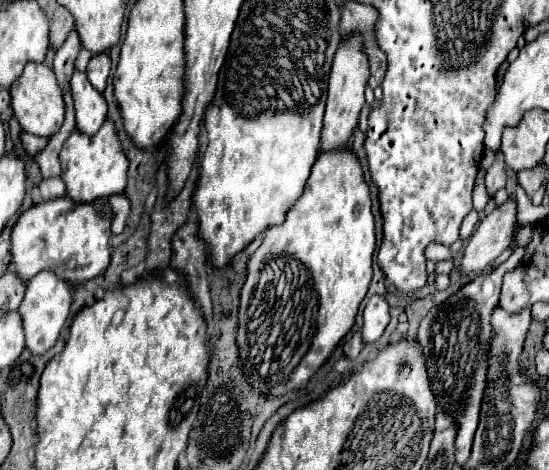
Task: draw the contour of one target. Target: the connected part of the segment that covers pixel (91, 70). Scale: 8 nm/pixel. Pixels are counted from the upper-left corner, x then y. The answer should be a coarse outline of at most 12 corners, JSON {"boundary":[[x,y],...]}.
{"boundary":[[94,54],[86,74],[98,92],[104,92],[110,58]]}

